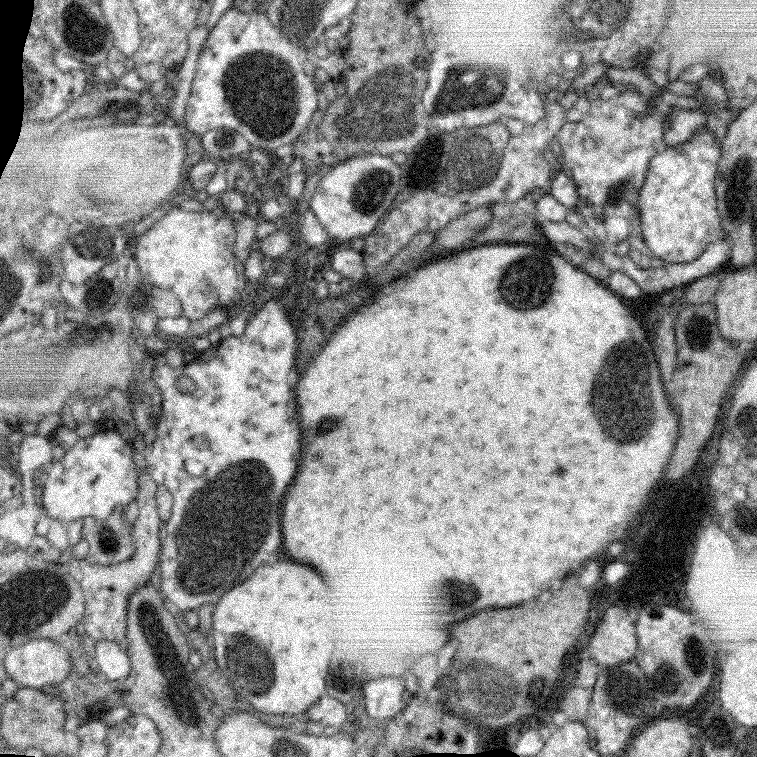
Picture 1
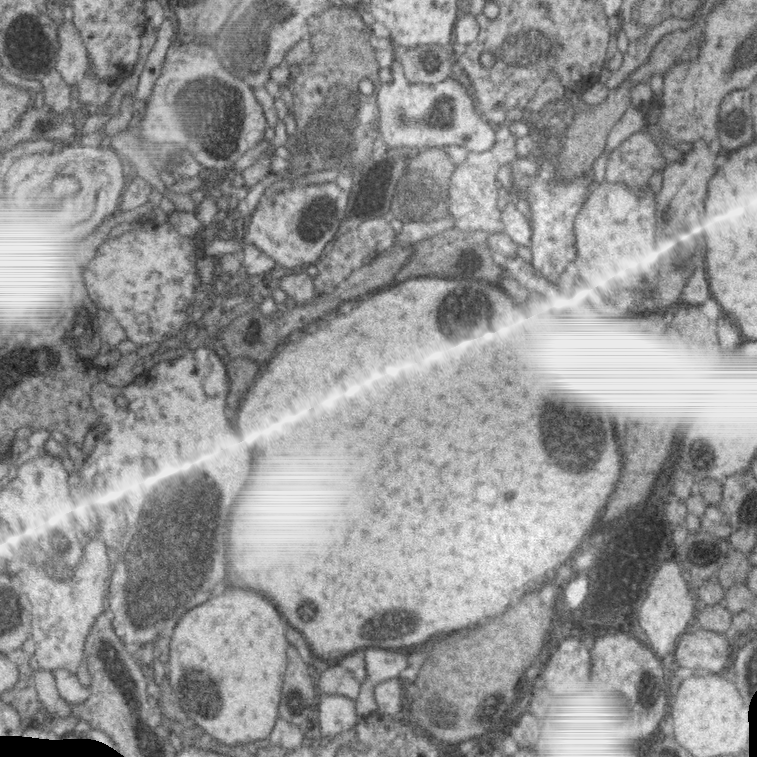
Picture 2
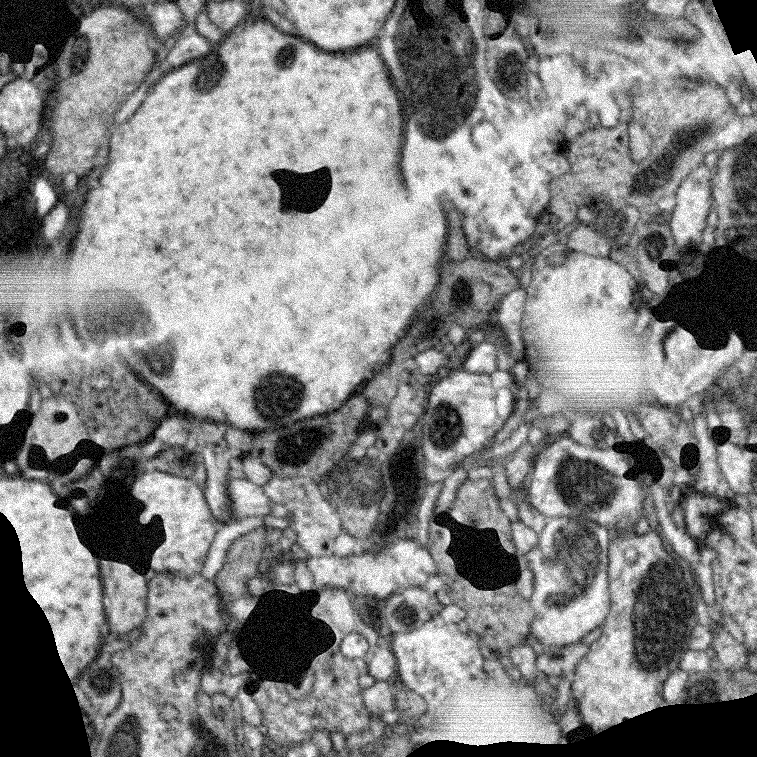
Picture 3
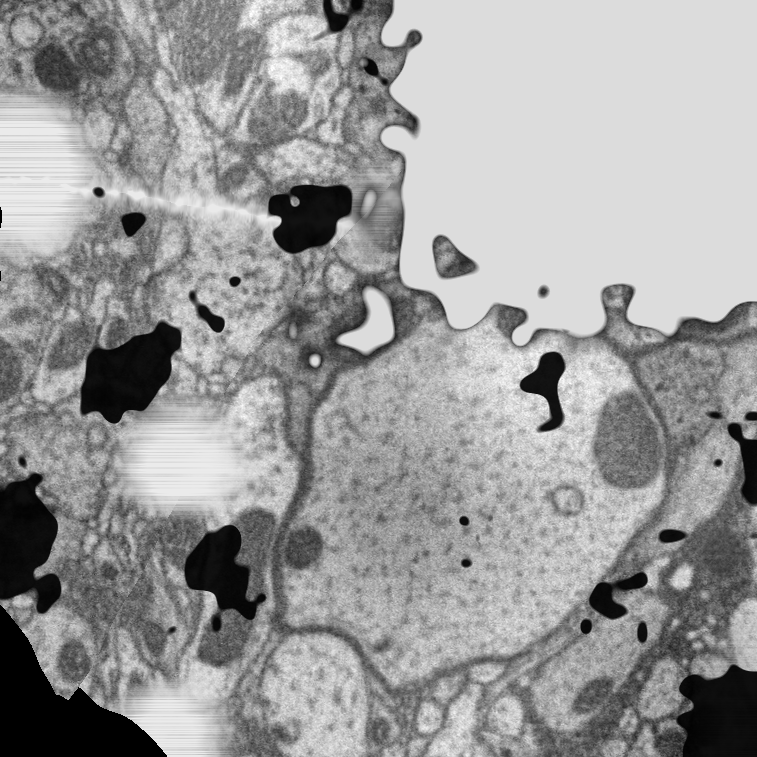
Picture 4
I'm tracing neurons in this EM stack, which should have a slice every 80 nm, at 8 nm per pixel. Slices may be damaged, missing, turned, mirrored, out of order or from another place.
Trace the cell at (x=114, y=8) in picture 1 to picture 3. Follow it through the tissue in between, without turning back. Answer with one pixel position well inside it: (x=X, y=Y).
(x=737, y=470)

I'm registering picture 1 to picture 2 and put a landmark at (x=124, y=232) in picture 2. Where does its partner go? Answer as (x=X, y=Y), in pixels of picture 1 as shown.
(x=182, y=213)

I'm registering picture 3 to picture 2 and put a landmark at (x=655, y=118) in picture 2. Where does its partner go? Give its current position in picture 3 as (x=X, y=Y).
(x=181, y=658)

